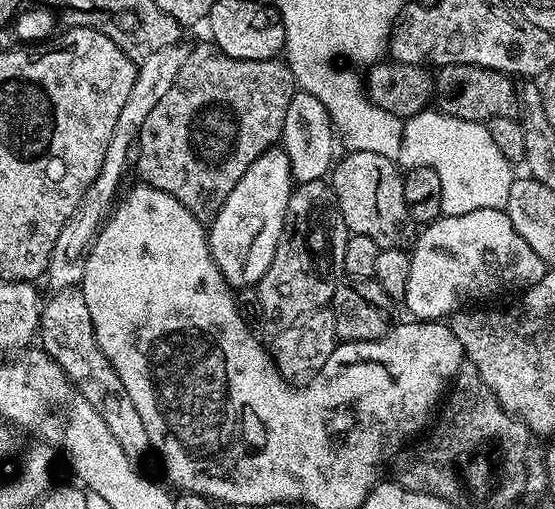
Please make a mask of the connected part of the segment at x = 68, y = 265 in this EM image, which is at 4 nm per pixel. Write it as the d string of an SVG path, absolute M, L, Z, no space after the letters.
M181 41L174 45L166 45L166 49L150 53L150 57L146 57L137 66L134 89L130 89L130 97L126 97L126 105L122 105L122 113L118 113L118 121L114 125L114 134L110 136L110 146L106 148L106 157L102 160L100 172L82 193L82 199L78 201L74 213L70 213L66 225L62 225L62 233L58 233L58 239L54 241L46 272L46 280L48 279L52 289L72 289L83 280L84 260L88 258L89 246L113 210L121 194L120 178L129 170L126 149L139 140L142 125L146 117L150 117L150 109L154 109L154 105L158 105L162 97L166 97L170 85L174 85L178 77L178 69L186 65L186 57L190 50L189 44L186 43Z

